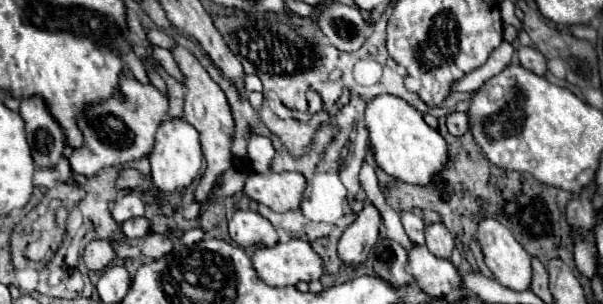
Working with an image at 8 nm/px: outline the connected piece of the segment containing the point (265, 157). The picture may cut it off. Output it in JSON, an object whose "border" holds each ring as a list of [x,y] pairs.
{"border":[[[251,135],[249,137],[249,145],[247,145],[247,157],[251,161],[253,171],[257,173],[265,173],[271,167],[271,159],[273,159],[273,145],[267,137],[259,137],[259,135]]]}

